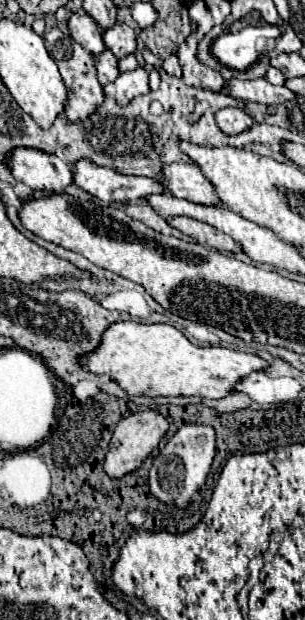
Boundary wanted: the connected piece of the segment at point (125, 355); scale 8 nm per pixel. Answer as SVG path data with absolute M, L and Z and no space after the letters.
M112 322L104 334L102 342L82 356L78 364L94 374L104 374L114 380L128 396L202 396L202 398L224 398L232 392L234 384L240 382L248 372L262 370L268 364L256 356L238 350L228 350L222 346L194 346L186 336L170 324L140 324L140 322Z

